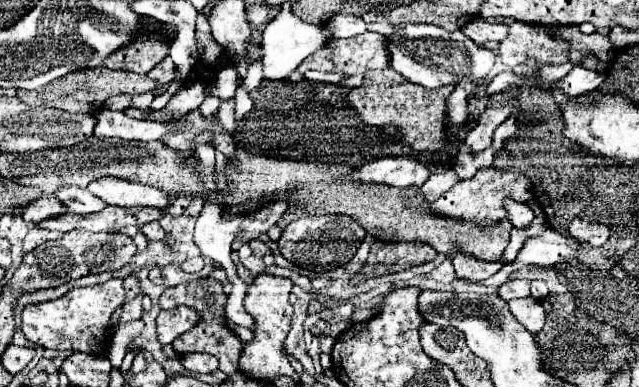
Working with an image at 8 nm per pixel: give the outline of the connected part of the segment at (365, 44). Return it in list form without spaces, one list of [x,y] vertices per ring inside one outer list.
[[[362,33],[350,39],[332,39],[334,41],[334,49],[320,49],[314,55],[310,55],[308,59],[304,59],[304,63],[298,67],[300,73],[308,71],[308,69],[316,69],[316,71],[324,71],[324,73],[346,73],[346,75],[358,75],[358,73],[366,73],[370,69],[386,69],[390,67],[390,53],[386,51],[388,47],[388,37],[380,35],[380,33]]]

